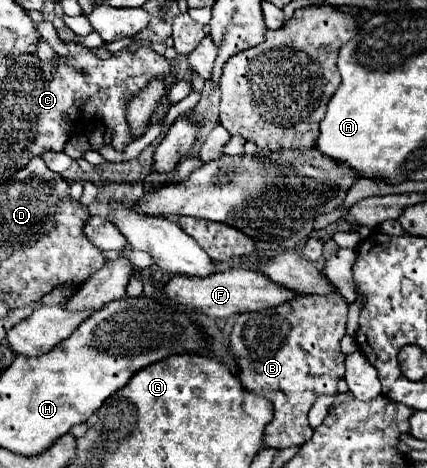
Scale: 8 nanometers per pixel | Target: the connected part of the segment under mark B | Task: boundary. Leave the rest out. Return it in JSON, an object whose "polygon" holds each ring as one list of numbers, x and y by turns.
{"polygon":[[335,292,328,296,298,295,290,302,268,308,266,316,254,316,254,312,238,316,230,346,240,366,240,382,246,390,274,404,274,420,264,430,262,448,302,446,310,440,308,410,318,396,336,396,336,382,344,376,340,340,346,334,348,308,348,302]]}

